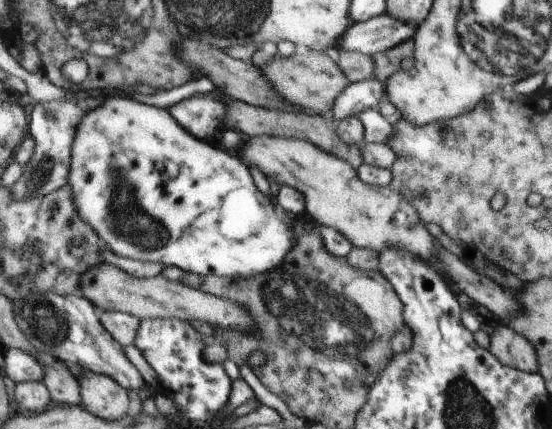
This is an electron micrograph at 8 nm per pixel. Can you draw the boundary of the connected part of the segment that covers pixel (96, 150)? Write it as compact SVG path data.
M107 95L108 100L100 104L98 108L90 110L84 120L78 126L78 134L72 146L72 162L70 174L68 174L67 185L73 187L74 202L78 206L78 214L94 226L98 236L102 238L104 245L116 252L122 258L154 262L162 266L173 266L186 273L193 273L197 276L216 276L232 279L245 279L254 275L269 273L284 266L287 257L297 245L297 234L294 234L292 226L288 230L286 222L276 218L274 206L262 196L262 191L256 188L254 180L248 172L248 168L238 160L238 156L220 148L214 148L209 142L202 142L194 138L192 134L186 134L186 130L178 126L178 122L172 120L172 116L166 109L147 106L142 102L136 102L132 98L124 98L119 95Z

